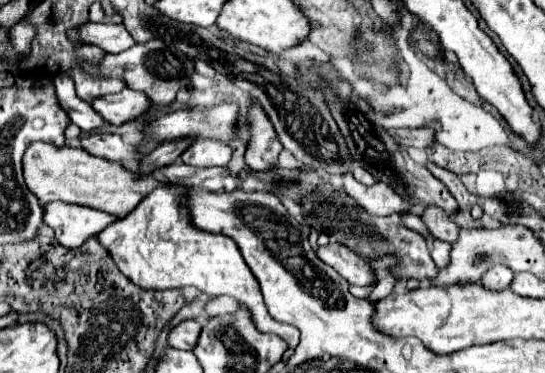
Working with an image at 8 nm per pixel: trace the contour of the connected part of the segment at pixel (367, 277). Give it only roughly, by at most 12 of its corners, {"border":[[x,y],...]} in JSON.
{"border":[[343,243],[317,249],[349,285],[369,285],[373,271]]}

